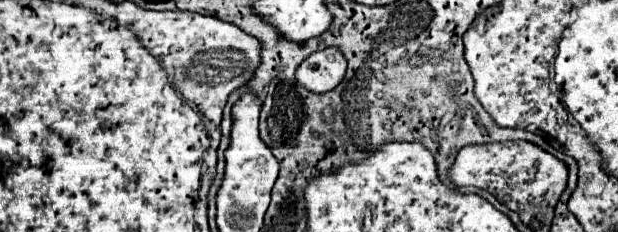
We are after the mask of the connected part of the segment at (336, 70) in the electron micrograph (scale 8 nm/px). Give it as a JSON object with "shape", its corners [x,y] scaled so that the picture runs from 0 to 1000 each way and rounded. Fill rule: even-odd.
{"shape":[[[531,203],[505,228],[479,306],[479,341],[489,375],[508,401],[537,392],[560,323],[560,246],[550,211]]]}

